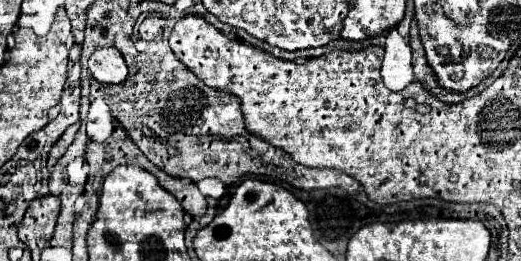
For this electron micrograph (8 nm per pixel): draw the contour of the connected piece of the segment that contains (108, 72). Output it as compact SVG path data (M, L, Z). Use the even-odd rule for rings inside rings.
M114 47L98 49L88 59L88 69L92 77L100 83L122 83L128 77L128 67L124 57Z

